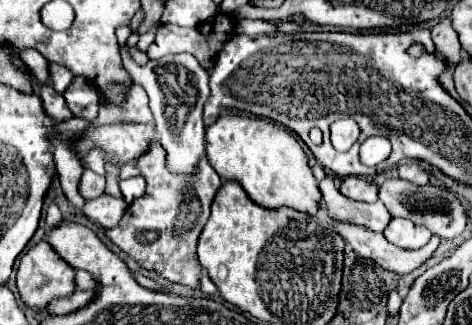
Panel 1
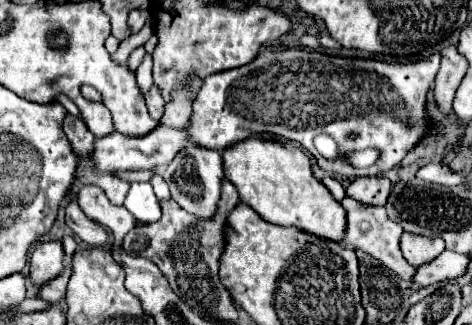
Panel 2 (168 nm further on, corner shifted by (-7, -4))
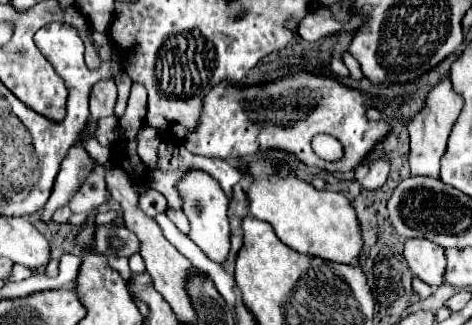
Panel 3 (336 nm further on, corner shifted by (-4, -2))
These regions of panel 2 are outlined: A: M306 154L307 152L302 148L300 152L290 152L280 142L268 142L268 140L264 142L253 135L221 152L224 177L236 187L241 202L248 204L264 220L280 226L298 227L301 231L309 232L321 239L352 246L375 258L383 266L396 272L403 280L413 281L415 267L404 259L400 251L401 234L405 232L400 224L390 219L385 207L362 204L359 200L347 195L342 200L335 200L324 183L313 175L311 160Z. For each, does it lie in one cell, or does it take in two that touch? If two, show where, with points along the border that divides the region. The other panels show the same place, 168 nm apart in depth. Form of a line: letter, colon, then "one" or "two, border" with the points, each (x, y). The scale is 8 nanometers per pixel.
A: two, border (339, 201), (345, 212), (346, 220), (346, 227), (342, 236), (343, 242)

